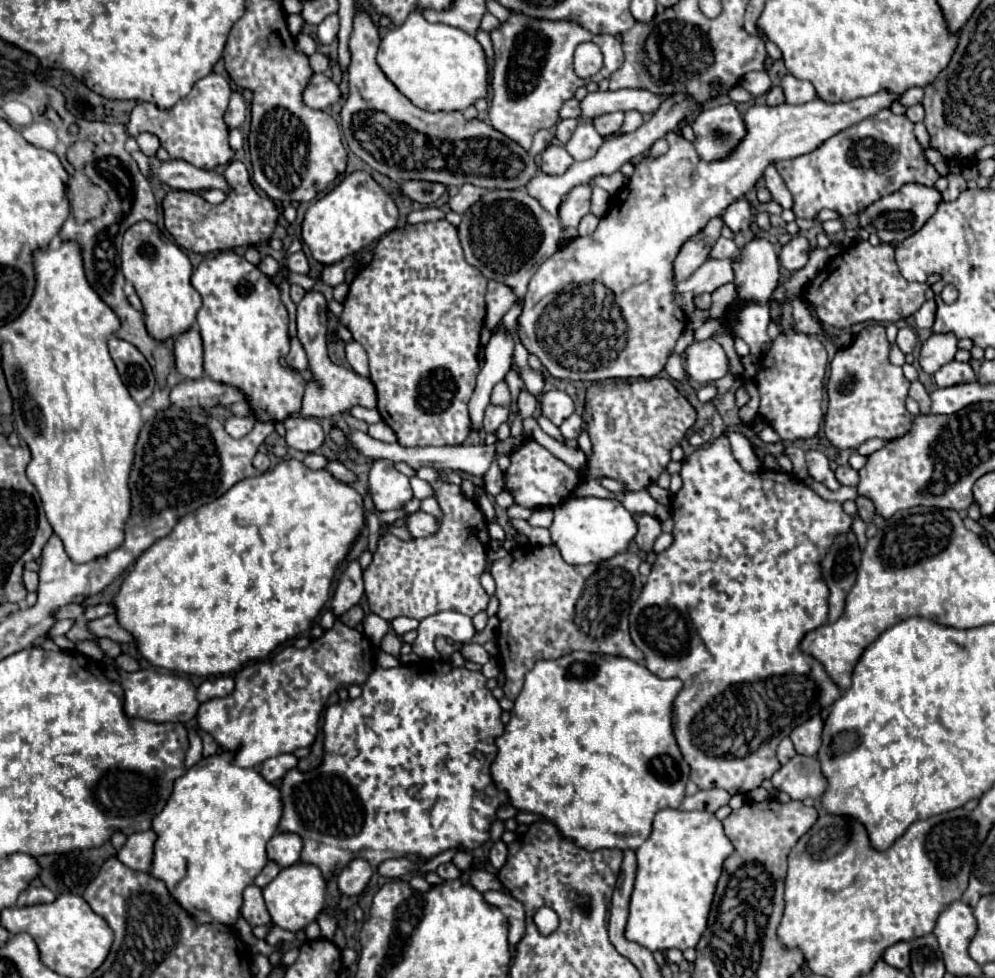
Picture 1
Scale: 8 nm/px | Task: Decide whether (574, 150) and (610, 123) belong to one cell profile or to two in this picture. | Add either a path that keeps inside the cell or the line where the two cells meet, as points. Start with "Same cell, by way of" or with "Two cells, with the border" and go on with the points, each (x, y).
Two cells, with the border (592, 121), (595, 130), (597, 130), (597, 132), (604, 139)

